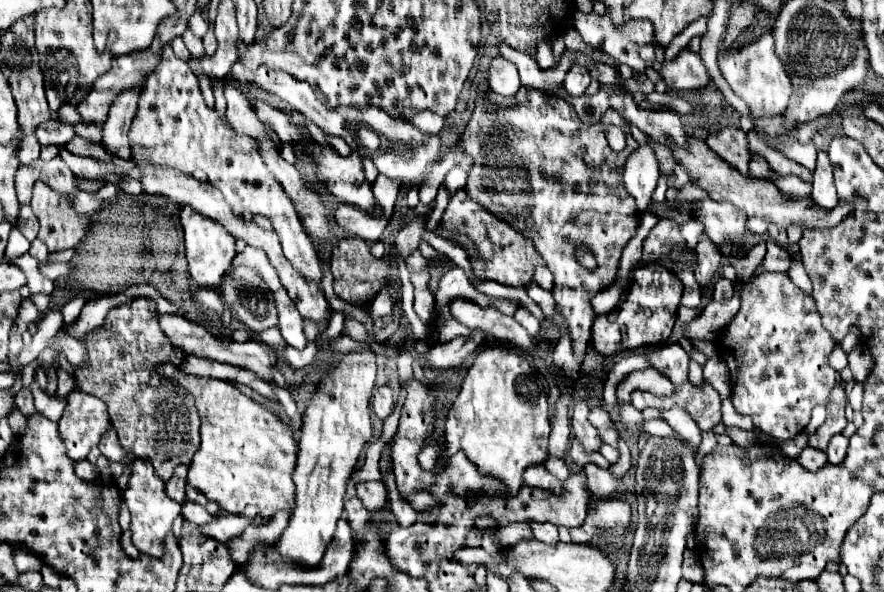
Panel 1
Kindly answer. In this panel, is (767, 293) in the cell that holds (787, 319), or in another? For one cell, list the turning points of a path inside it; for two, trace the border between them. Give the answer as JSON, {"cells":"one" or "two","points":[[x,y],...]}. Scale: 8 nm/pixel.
{"cells":"one","points":[[778,306]]}

